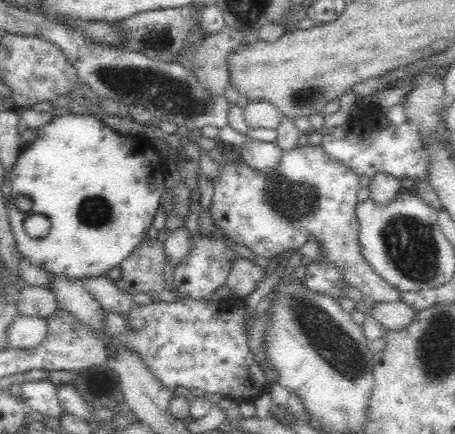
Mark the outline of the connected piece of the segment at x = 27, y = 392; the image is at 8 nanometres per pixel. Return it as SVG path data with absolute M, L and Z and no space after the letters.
M48 379L23 382L19 386L23 398L32 411L40 412L43 416L58 417L65 411L57 395L57 386Z

